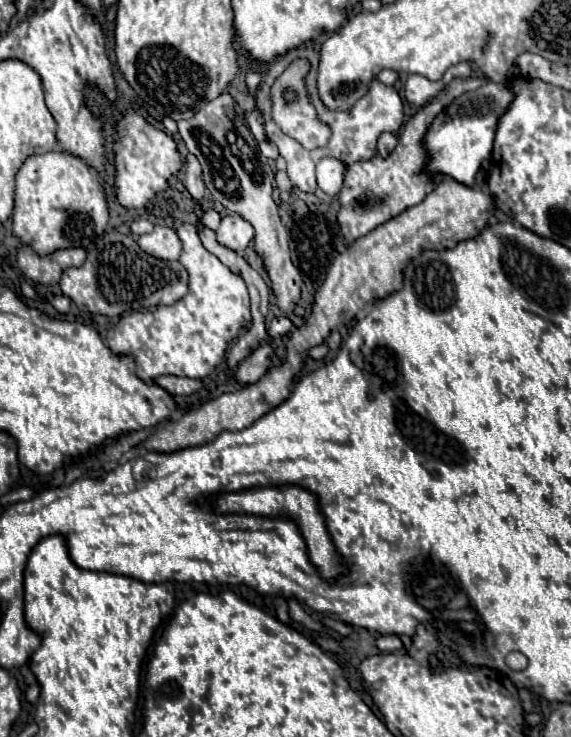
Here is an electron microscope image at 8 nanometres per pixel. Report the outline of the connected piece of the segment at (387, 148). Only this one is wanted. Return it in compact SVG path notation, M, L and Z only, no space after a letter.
M384 132L384 134L378 138L378 154L380 154L382 158L386 158L386 156L396 148L396 142L398 142L398 136L396 136L396 134Z

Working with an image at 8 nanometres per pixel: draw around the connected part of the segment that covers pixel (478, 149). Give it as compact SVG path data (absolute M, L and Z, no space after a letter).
M488 82L476 92L466 92L446 106L424 136L424 148L430 158L428 170L442 172L466 186L474 186L474 176L480 170L480 164L492 154L492 142L500 114L508 110L512 98L514 94L508 90L508 82Z

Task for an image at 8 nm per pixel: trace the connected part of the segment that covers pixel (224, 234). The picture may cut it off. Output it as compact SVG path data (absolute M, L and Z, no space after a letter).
M228 214L228 216L222 218L222 224L218 228L216 238L222 246L226 246L234 252L244 252L248 248L248 244L252 242L252 238L254 238L254 230L238 214Z

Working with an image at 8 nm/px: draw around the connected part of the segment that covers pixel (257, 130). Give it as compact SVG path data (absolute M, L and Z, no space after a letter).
M248 114L248 126L250 126L250 132L254 134L254 138L258 138L258 142L266 140L264 124L262 124L262 116L260 114Z

